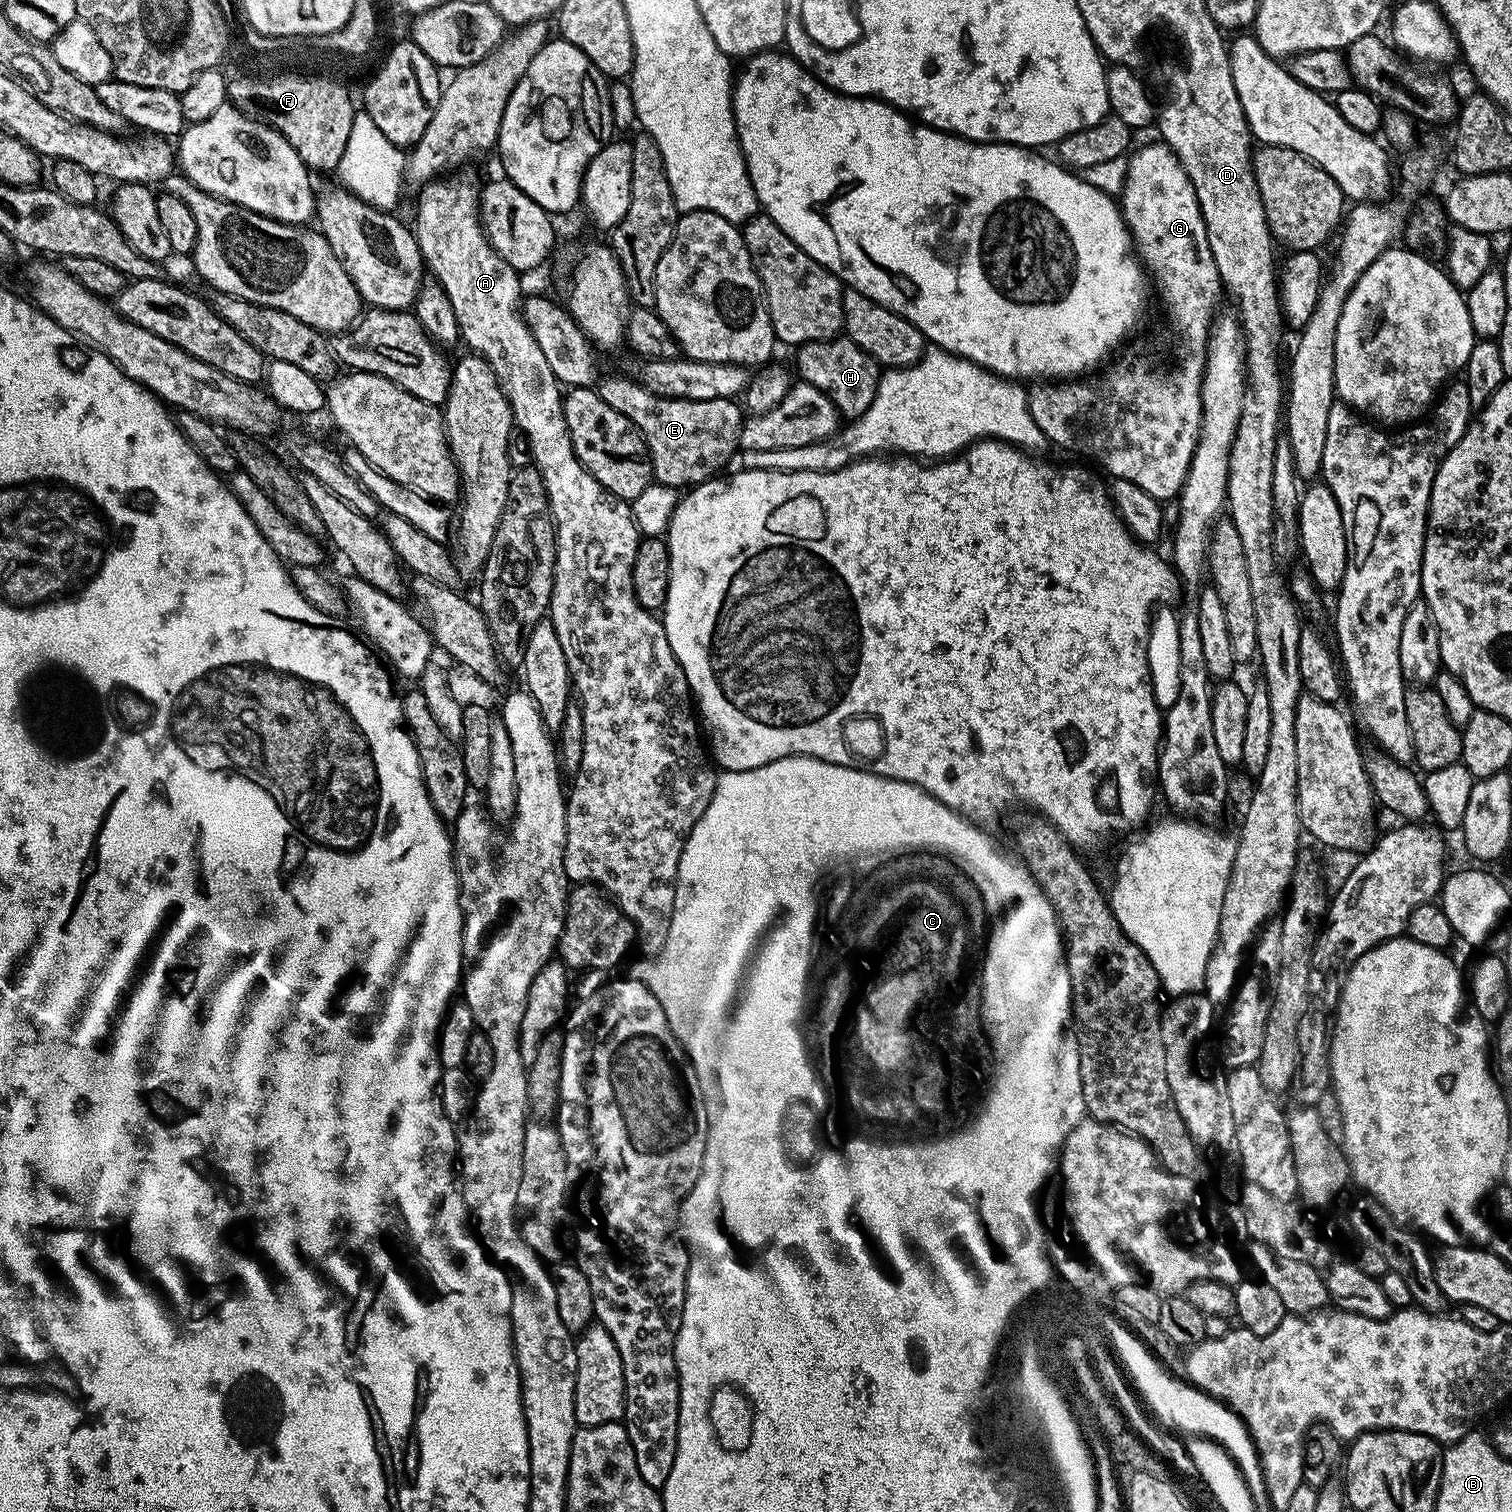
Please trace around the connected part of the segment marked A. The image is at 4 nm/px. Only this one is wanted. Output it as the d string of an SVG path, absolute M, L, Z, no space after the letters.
M444 178L439 182L425 184L419 191L421 192L420 201L416 204L416 224L414 223L416 241L424 259L425 269L439 282L442 290L446 290L446 298L450 298L450 306L454 306L454 318L458 318L461 341L465 345L468 343L472 347L469 349L492 367L500 383L500 389L504 392L506 399L508 399L508 405L512 408L512 419L515 427L519 431L521 428L524 431L525 438L528 439L528 448L532 451L531 463L540 471L544 479L544 490L548 495L548 512L552 515L552 526L556 529L556 573L552 575L550 623L558 634L558 642L562 642L562 654L566 654L568 679L571 687L574 689L575 699L576 696L580 699L578 707L584 723L584 749L580 759L580 768L571 777L572 789L569 787L566 792L566 807L564 809L564 817L566 818L564 869L569 881L576 884L590 884L606 893L608 899L619 908L622 915L627 920L631 920L634 927L636 927L636 944L638 948L641 948L648 955L648 958L652 958L655 957L657 952L662 950L662 946L666 942L666 934L670 934L670 918L674 914L674 898L676 897L676 871L678 870L680 855L684 849L684 841L687 840L689 830L696 825L698 818L706 810L706 806L714 794L717 773L715 771L712 772L713 765L706 755L706 748L702 743L701 733L698 731L698 720L694 715L693 705L689 703L688 683L684 677L682 666L676 661L674 654L670 650L664 625L657 617L656 620L652 617L655 615L649 609L641 608L640 603L636 601L636 595L632 586L632 567L634 566L634 554L638 550L642 537L639 528L636 526L636 520L632 517L631 503L626 500L619 500L617 496L606 491L580 464L566 426L562 385L557 380L554 370L550 370L550 365L546 362L545 356L542 355L542 349L539 348L538 342L534 342L534 336L530 334L530 330L526 326L522 315L521 273L514 271L492 249L492 243L488 241L488 235L484 232L484 226L480 222L481 185L479 183L476 185L472 180L452 179L456 178Z

